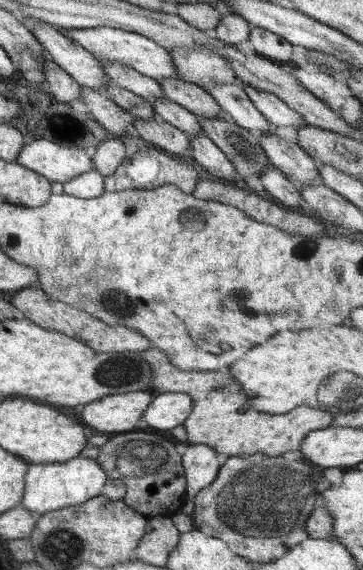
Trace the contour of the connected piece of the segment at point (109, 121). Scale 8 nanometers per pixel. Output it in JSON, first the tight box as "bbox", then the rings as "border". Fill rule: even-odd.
{"bbox":[80,87,135,137],"border":[[[82,87],[80,101],[88,106],[90,116],[113,133],[114,137],[124,135],[127,125],[135,123],[133,114],[89,87]]]}

